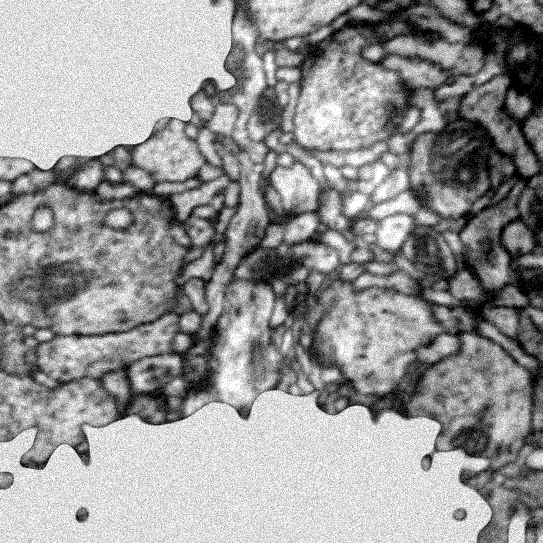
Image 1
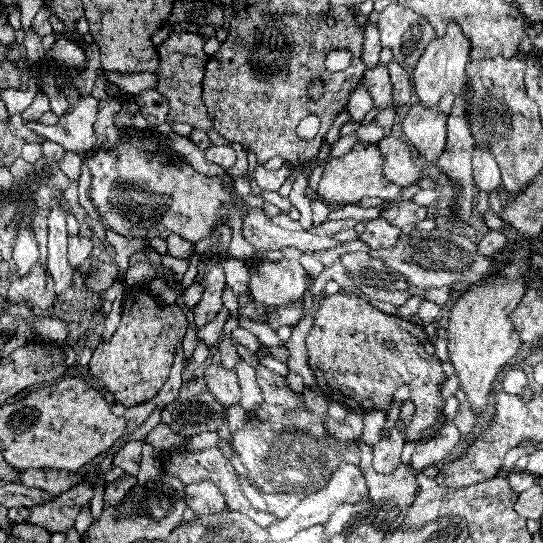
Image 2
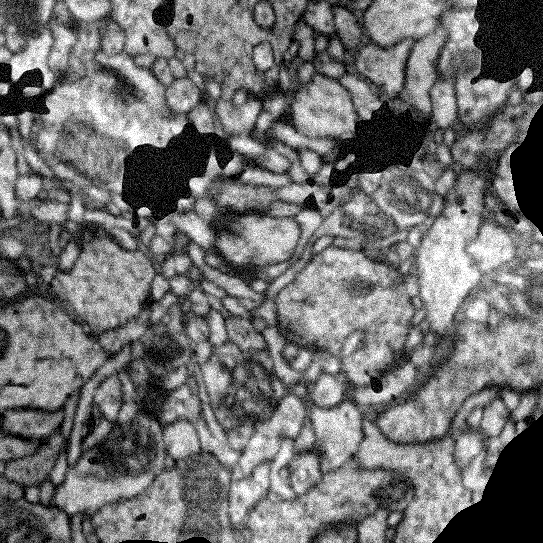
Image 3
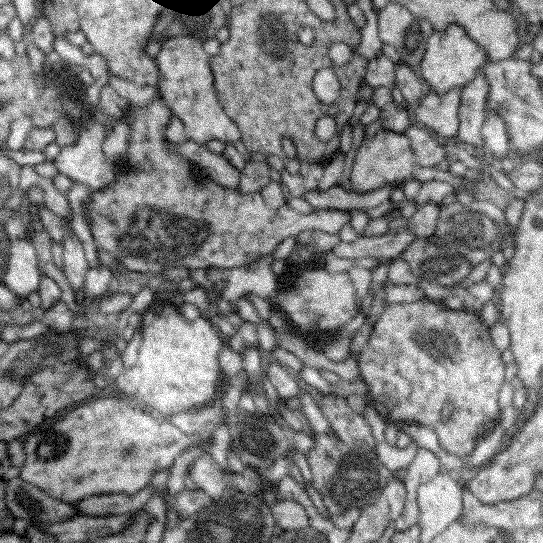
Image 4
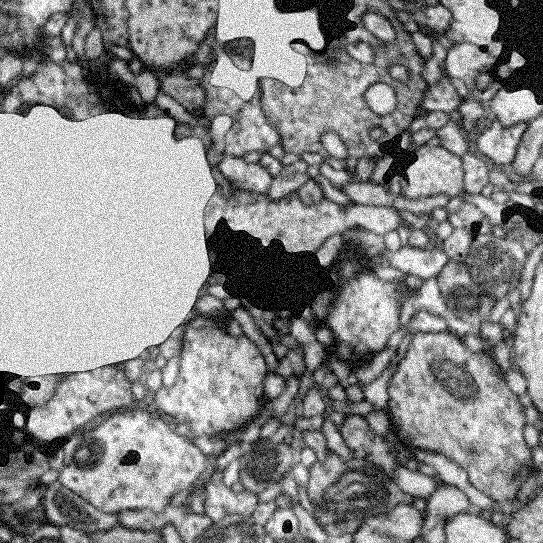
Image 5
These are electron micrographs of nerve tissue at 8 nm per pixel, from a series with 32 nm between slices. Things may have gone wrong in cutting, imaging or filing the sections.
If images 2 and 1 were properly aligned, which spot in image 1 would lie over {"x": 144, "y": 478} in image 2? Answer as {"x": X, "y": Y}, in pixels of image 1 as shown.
{"x": 519, "y": 298}

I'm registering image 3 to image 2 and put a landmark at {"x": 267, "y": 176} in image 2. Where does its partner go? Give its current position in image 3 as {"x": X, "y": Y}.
{"x": 233, "y": 117}

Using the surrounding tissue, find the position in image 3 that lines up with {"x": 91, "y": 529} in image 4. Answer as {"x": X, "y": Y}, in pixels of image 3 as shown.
{"x": 16, "y": 450}

